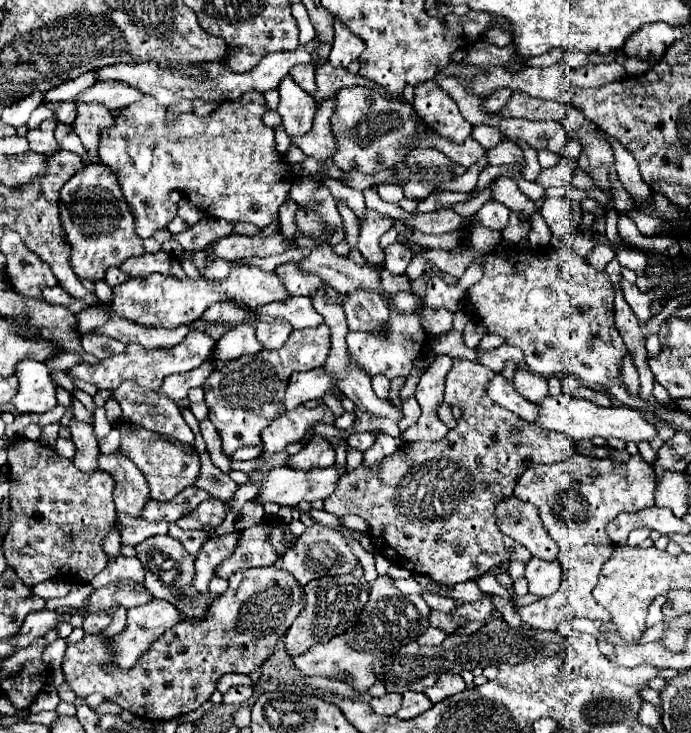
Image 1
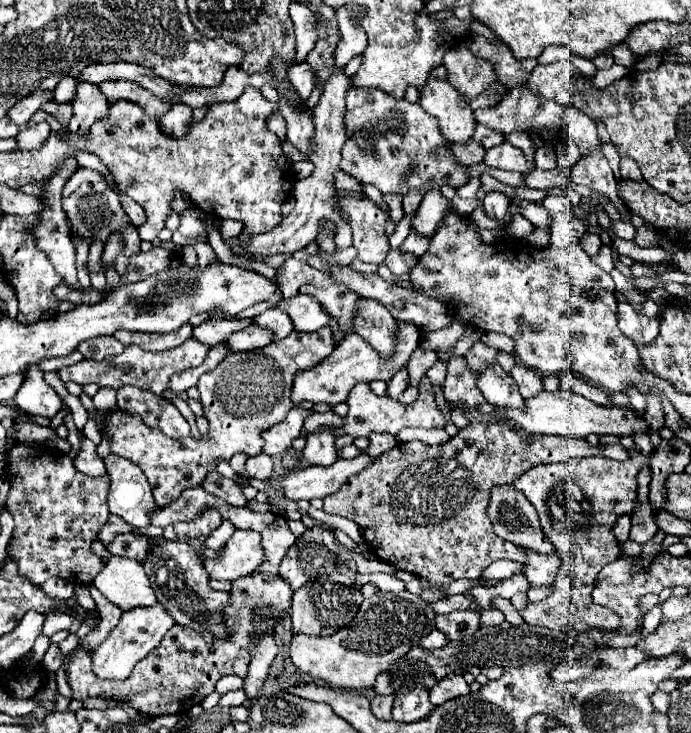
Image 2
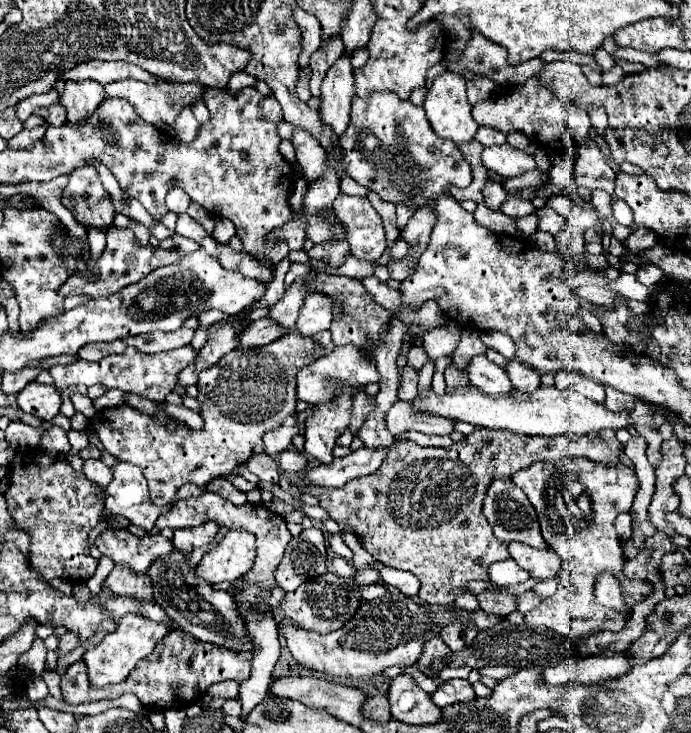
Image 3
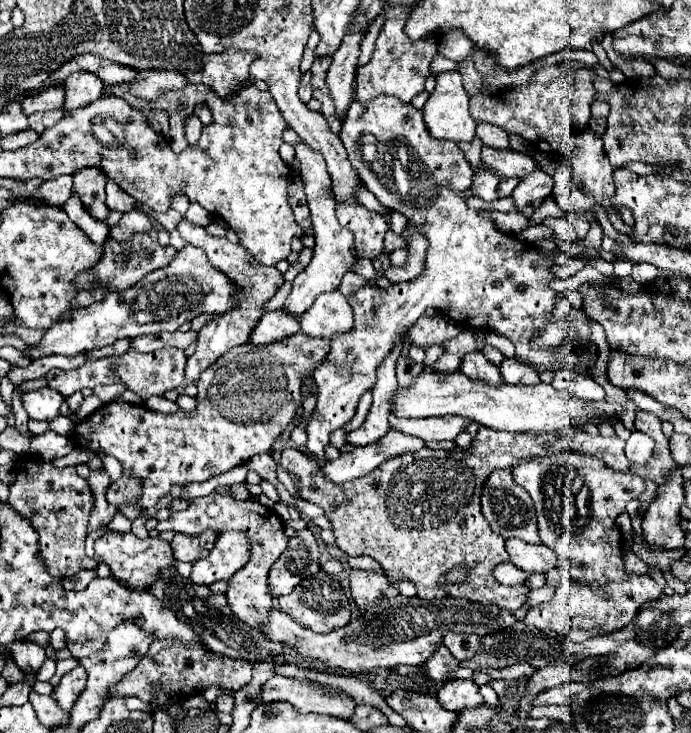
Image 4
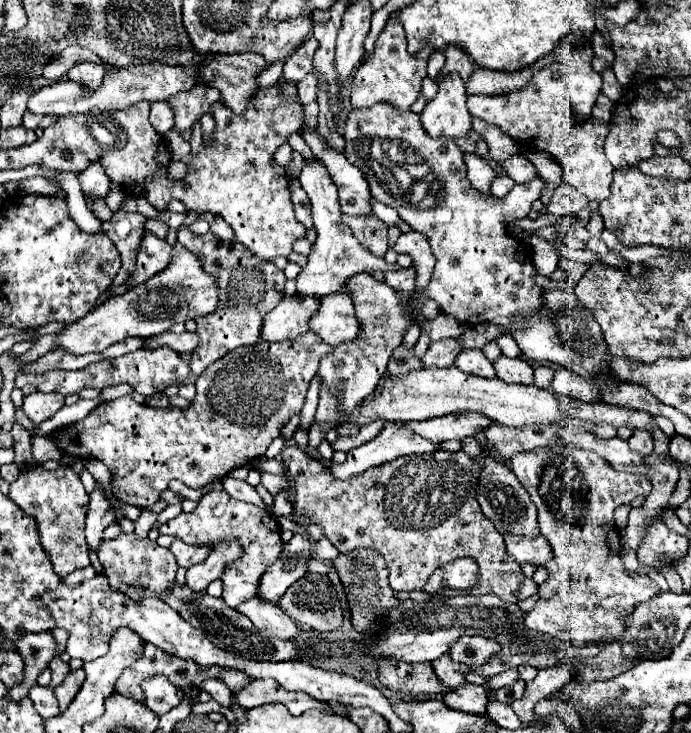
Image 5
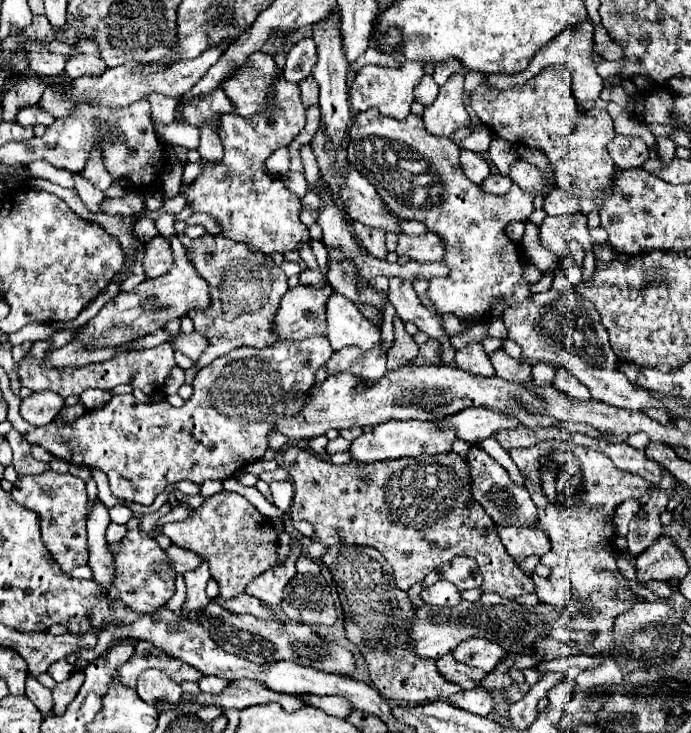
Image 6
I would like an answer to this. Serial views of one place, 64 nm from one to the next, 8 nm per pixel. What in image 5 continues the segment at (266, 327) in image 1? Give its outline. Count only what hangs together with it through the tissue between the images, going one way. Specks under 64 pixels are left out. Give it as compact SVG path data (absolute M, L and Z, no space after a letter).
M304 158L304 168L300 172L300 184L304 192L310 198L310 210L314 218L314 228L318 232L316 242L312 244L312 252L308 256L308 264L302 268L302 272L296 278L296 296L300 298L318 298L326 294L340 292L344 288L344 282L348 276L358 272L386 272L388 268L400 268L396 264L388 266L382 258L372 256L368 250L364 250L358 240L352 236L352 230L348 226L340 224L340 204L338 194L332 178L328 176L328 170L318 158Z

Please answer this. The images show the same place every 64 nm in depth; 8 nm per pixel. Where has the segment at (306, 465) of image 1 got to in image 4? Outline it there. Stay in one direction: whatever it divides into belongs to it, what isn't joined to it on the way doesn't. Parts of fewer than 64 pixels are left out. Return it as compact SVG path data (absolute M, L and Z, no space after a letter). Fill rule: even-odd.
M378 96L376 100L366 102L366 104L354 100L348 110L348 116L342 124L340 138L342 138L342 144L344 144L356 172L358 172L360 182L384 206L388 206L390 210L400 210L404 216L408 216L410 224L418 226L426 234L430 246L426 252L424 272L416 280L394 284L390 288L384 288L384 292L374 290L368 284L368 280L364 280L362 276L358 276L354 272L344 274L338 292L342 292L352 306L354 326L352 326L352 330L348 330L344 334L332 336L332 350L330 350L328 360L346 362L346 364L350 364L350 368L348 370L328 368L328 364L322 364L316 370L316 384L320 384L320 396L318 396L316 408L310 414L308 424L306 424L308 454L324 458L324 448L330 446L330 434L338 428L344 428L344 424L352 420L352 416L356 414L356 406L358 406L360 396L376 384L376 364L380 364L380 360L384 360L384 356L392 350L396 336L400 332L406 332L426 312L426 308L436 308L438 312L442 312L446 318L450 318L458 326L470 326L470 328L478 328L478 330L494 330L494 332L508 336L512 340L512 344L516 346L516 358L520 362L530 364L530 366L546 368L552 372L556 372L568 364L578 366L588 372L594 368L594 364L582 364L584 360L578 358L578 352L574 352L572 356L570 354L564 356L558 348L532 348L532 340L546 328L548 322L552 322L552 310L554 310L556 302L562 298L562 292L556 292L550 288L550 282L556 280L556 276L552 274L554 262L548 256L540 254L534 246L528 246L526 242L520 242L518 238L514 238L510 234L502 234L490 220L480 216L480 210L470 210L466 206L466 200L460 198L456 192L470 188L474 172L456 142L438 140L438 138L430 136L426 122L424 122L424 116L422 116L422 110L416 110L412 104L404 104L396 96ZM376 148L380 148L378 170L372 164L372 156L366 154Z

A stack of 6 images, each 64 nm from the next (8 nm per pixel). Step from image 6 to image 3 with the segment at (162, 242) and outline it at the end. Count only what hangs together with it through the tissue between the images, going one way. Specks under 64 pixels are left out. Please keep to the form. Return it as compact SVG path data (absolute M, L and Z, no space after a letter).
M110 228L106 234L106 250L102 252L102 256L98 258L94 272L100 274L98 280L92 280L90 276L70 276L66 280L66 284L60 286L60 296L90 296L90 298L104 298L110 296L114 292L120 292L120 288L134 284L138 280L142 280L144 276L148 276L152 270L158 270L166 264L176 264L176 260L180 260L178 250L162 250L158 246L140 246L138 240L134 238L132 230L122 230L122 228Z

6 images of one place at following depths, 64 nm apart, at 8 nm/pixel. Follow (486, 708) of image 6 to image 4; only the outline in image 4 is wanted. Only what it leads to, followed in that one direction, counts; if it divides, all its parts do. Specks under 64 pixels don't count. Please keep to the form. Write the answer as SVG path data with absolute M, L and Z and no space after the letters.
M450 680L446 682L438 692L436 700L442 708L448 710L464 710L464 708L476 708L484 704L484 698L478 692L478 684L472 680Z

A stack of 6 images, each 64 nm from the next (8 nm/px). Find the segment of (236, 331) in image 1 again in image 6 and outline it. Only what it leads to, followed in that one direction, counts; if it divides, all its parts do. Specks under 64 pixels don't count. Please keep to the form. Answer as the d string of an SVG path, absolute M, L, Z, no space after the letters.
M292 288L284 294L274 316L274 332L288 340L304 340L304 336L310 334L324 334L324 304L330 294L332 288Z

